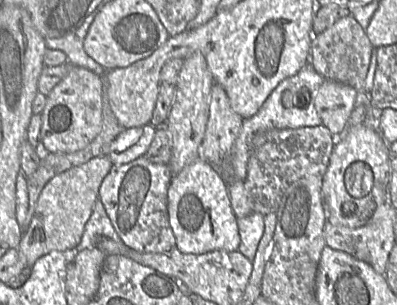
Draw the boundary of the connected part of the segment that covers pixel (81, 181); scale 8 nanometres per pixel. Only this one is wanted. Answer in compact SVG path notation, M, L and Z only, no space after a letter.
M108 156L93 158L53 177L43 188L27 230L23 233L18 250L25 258L26 267L51 251L75 248L81 241L85 225L98 200L99 187L113 167Z

